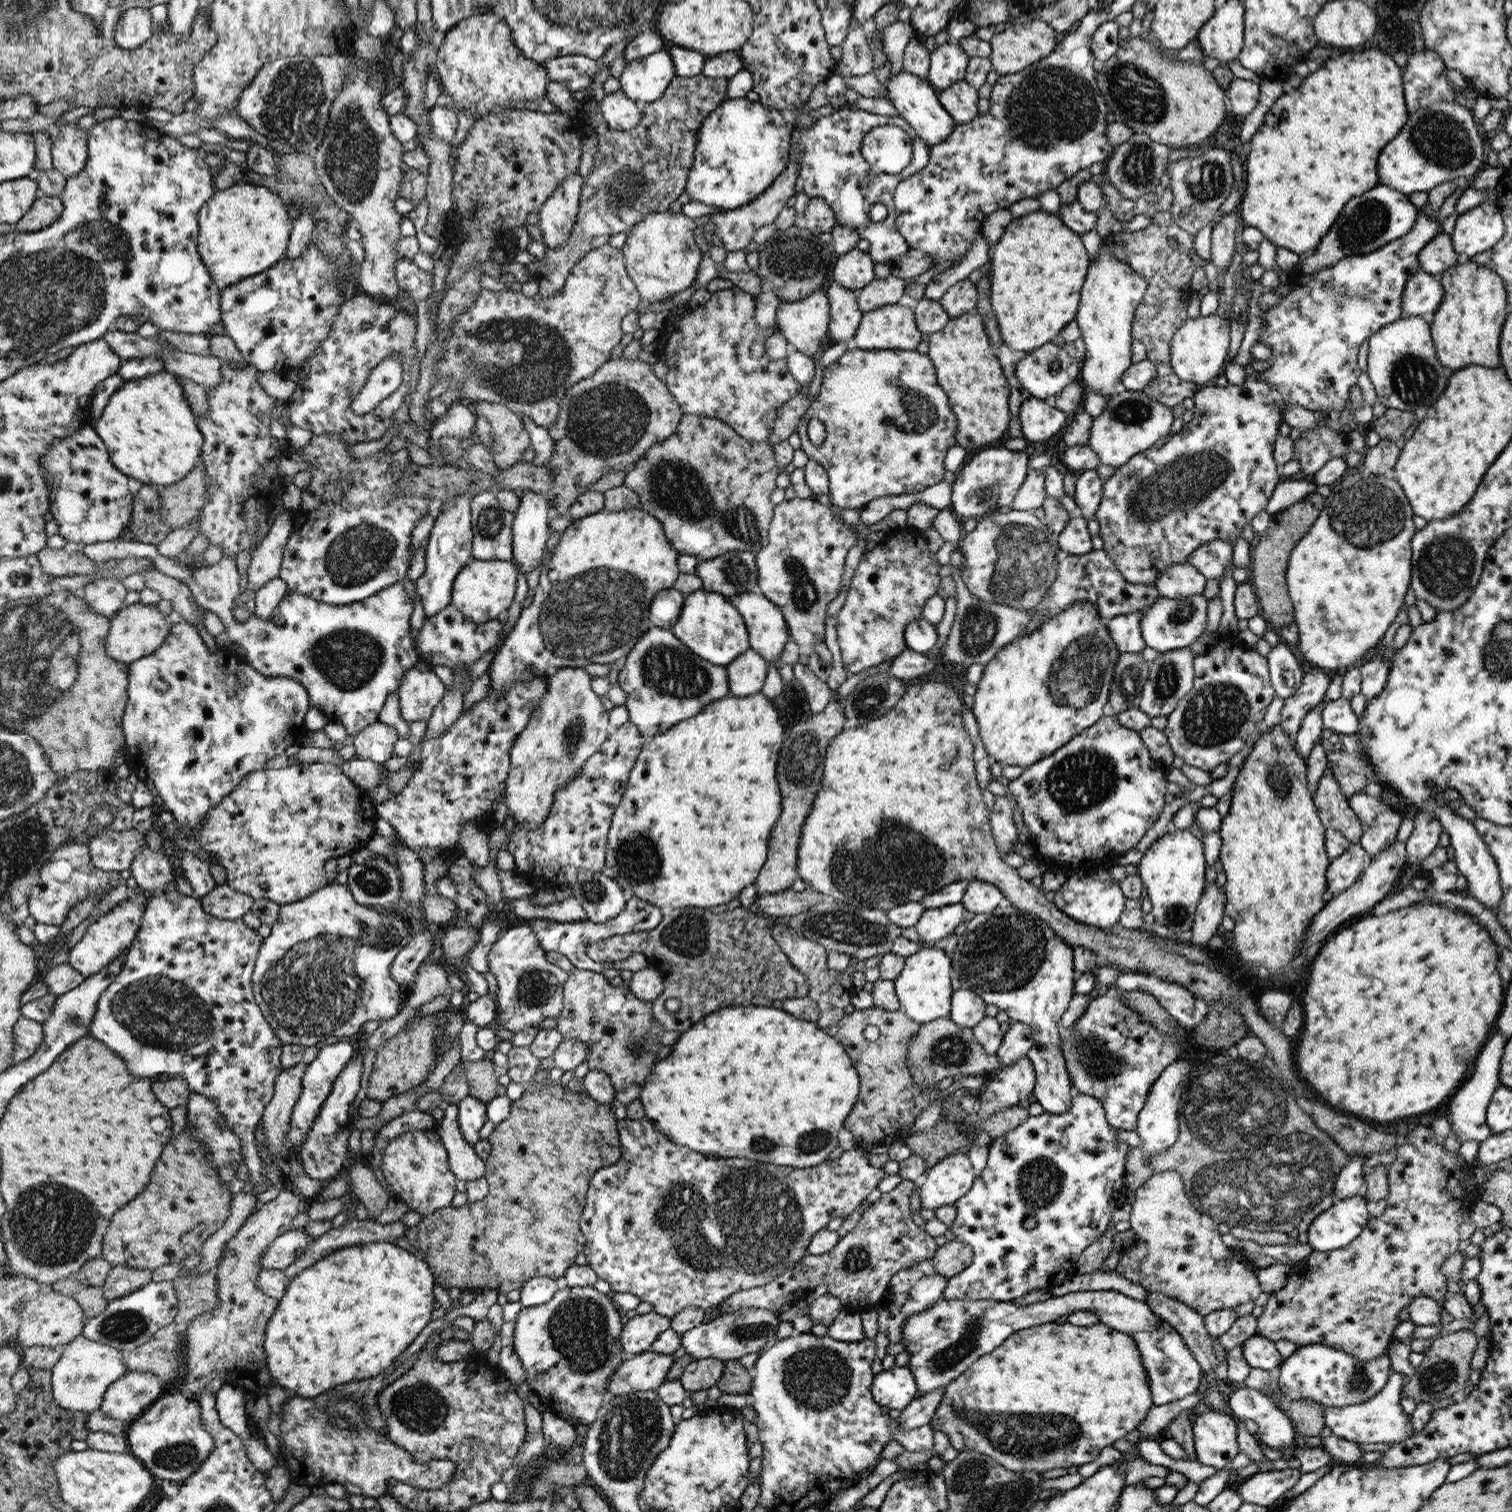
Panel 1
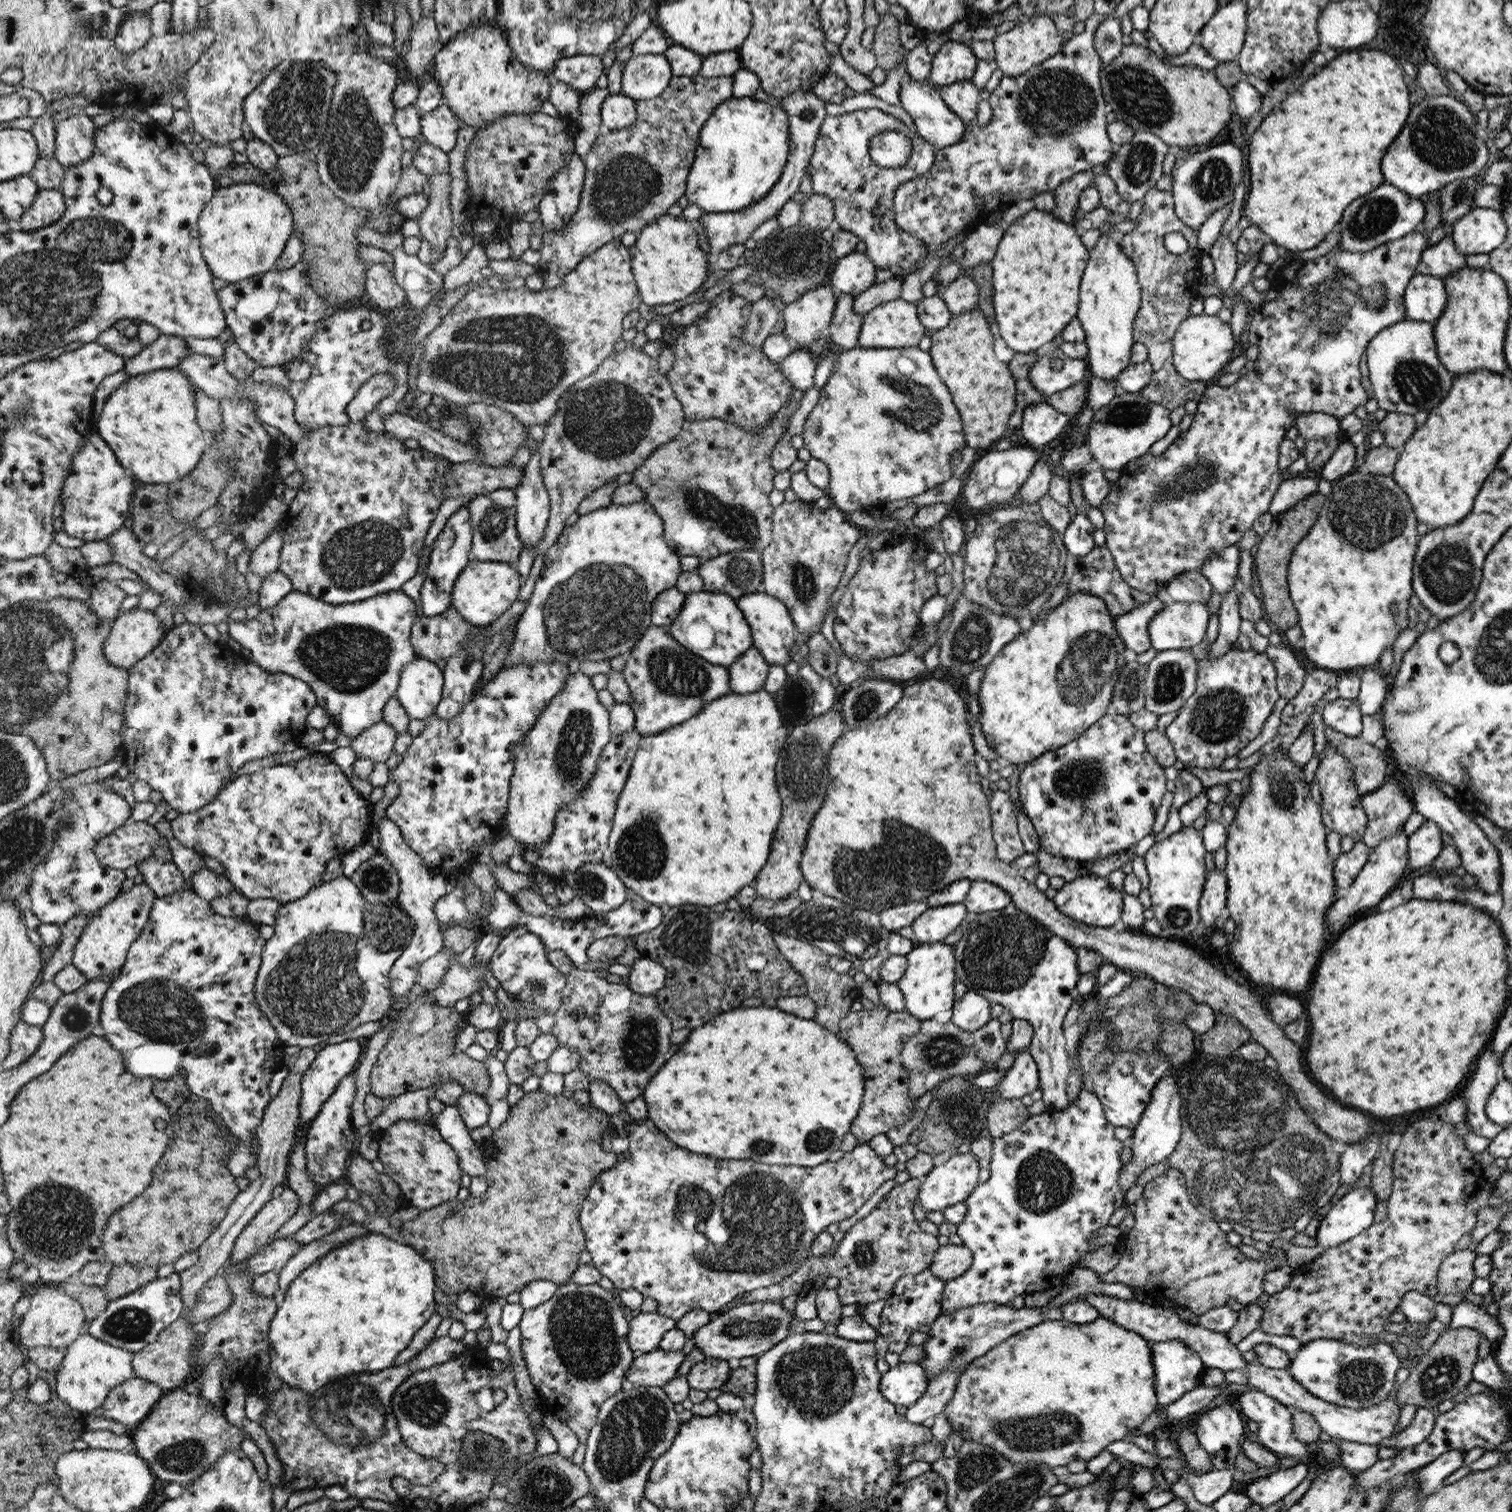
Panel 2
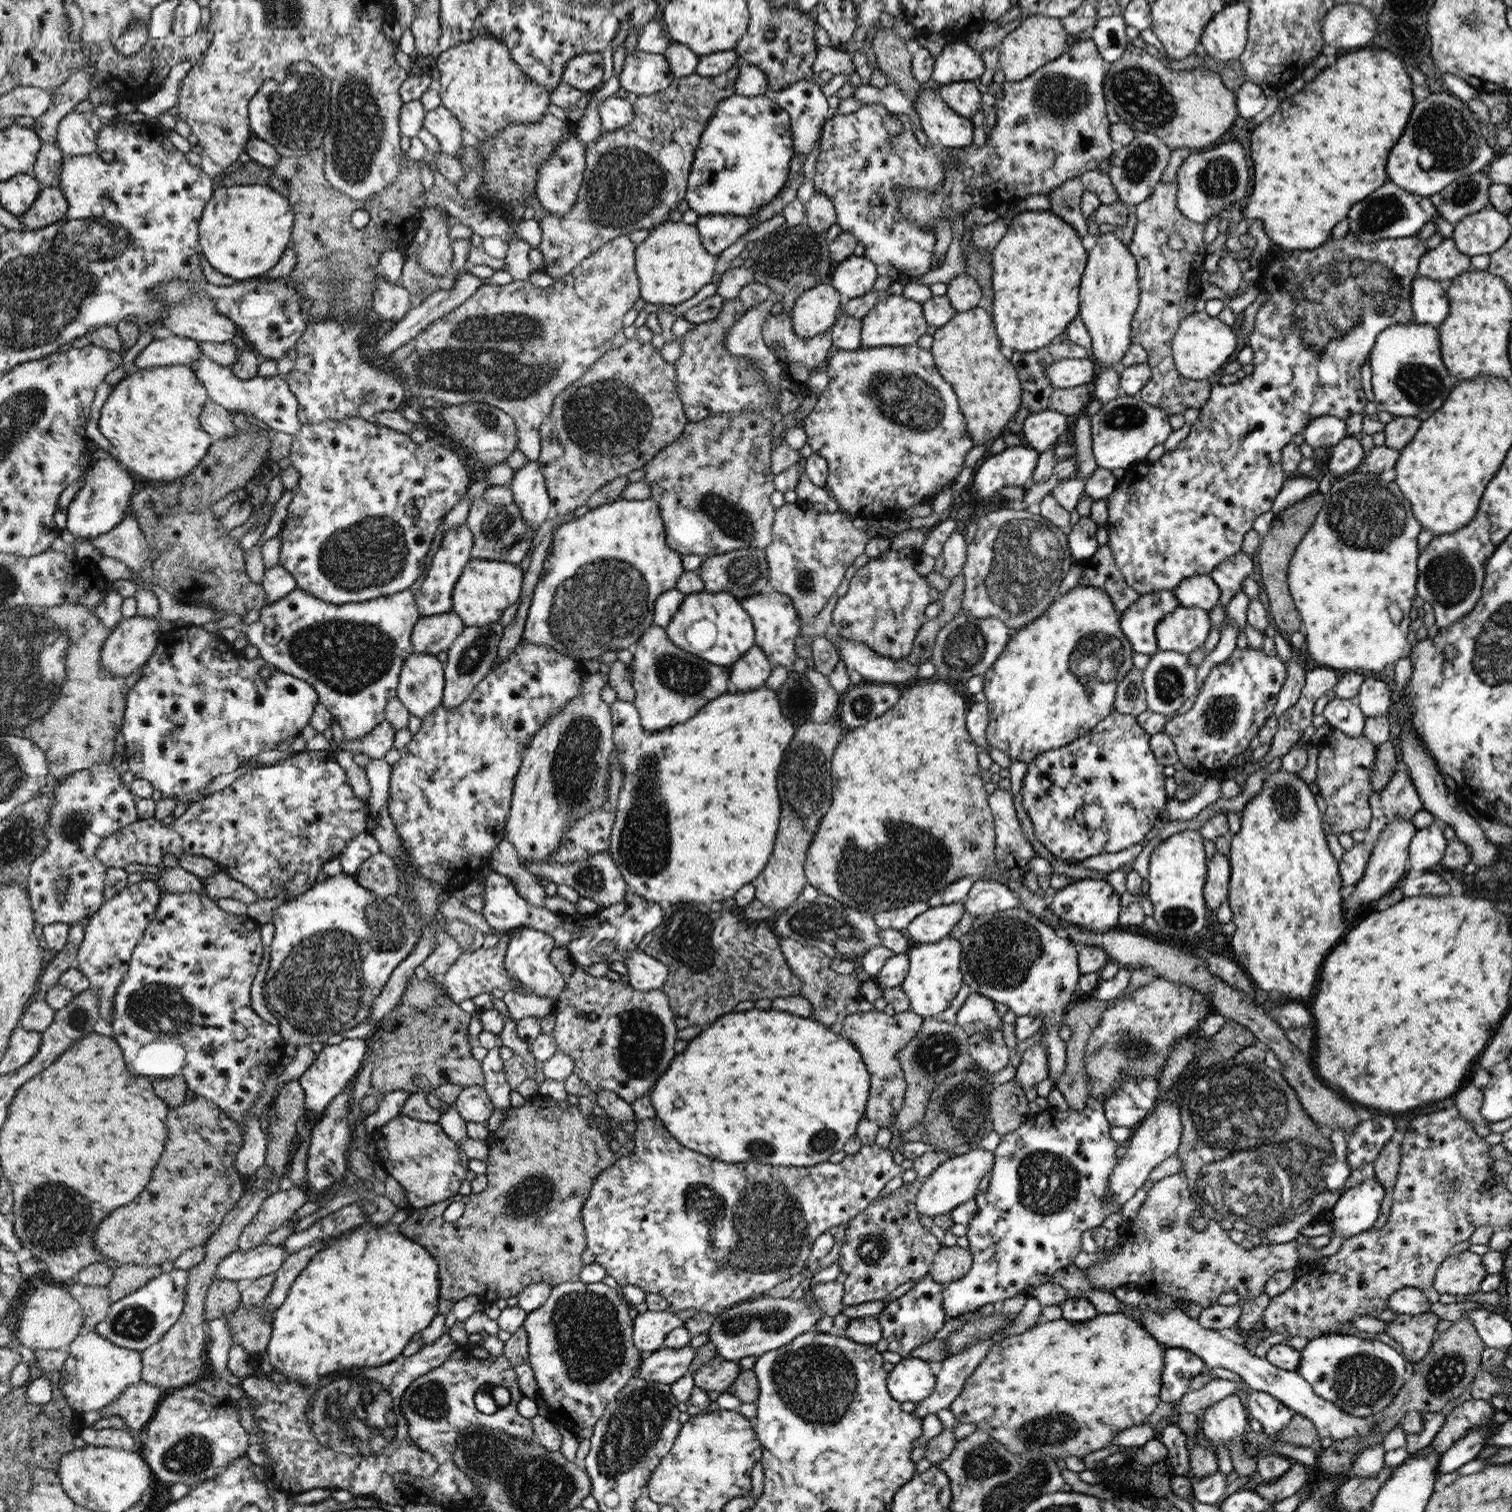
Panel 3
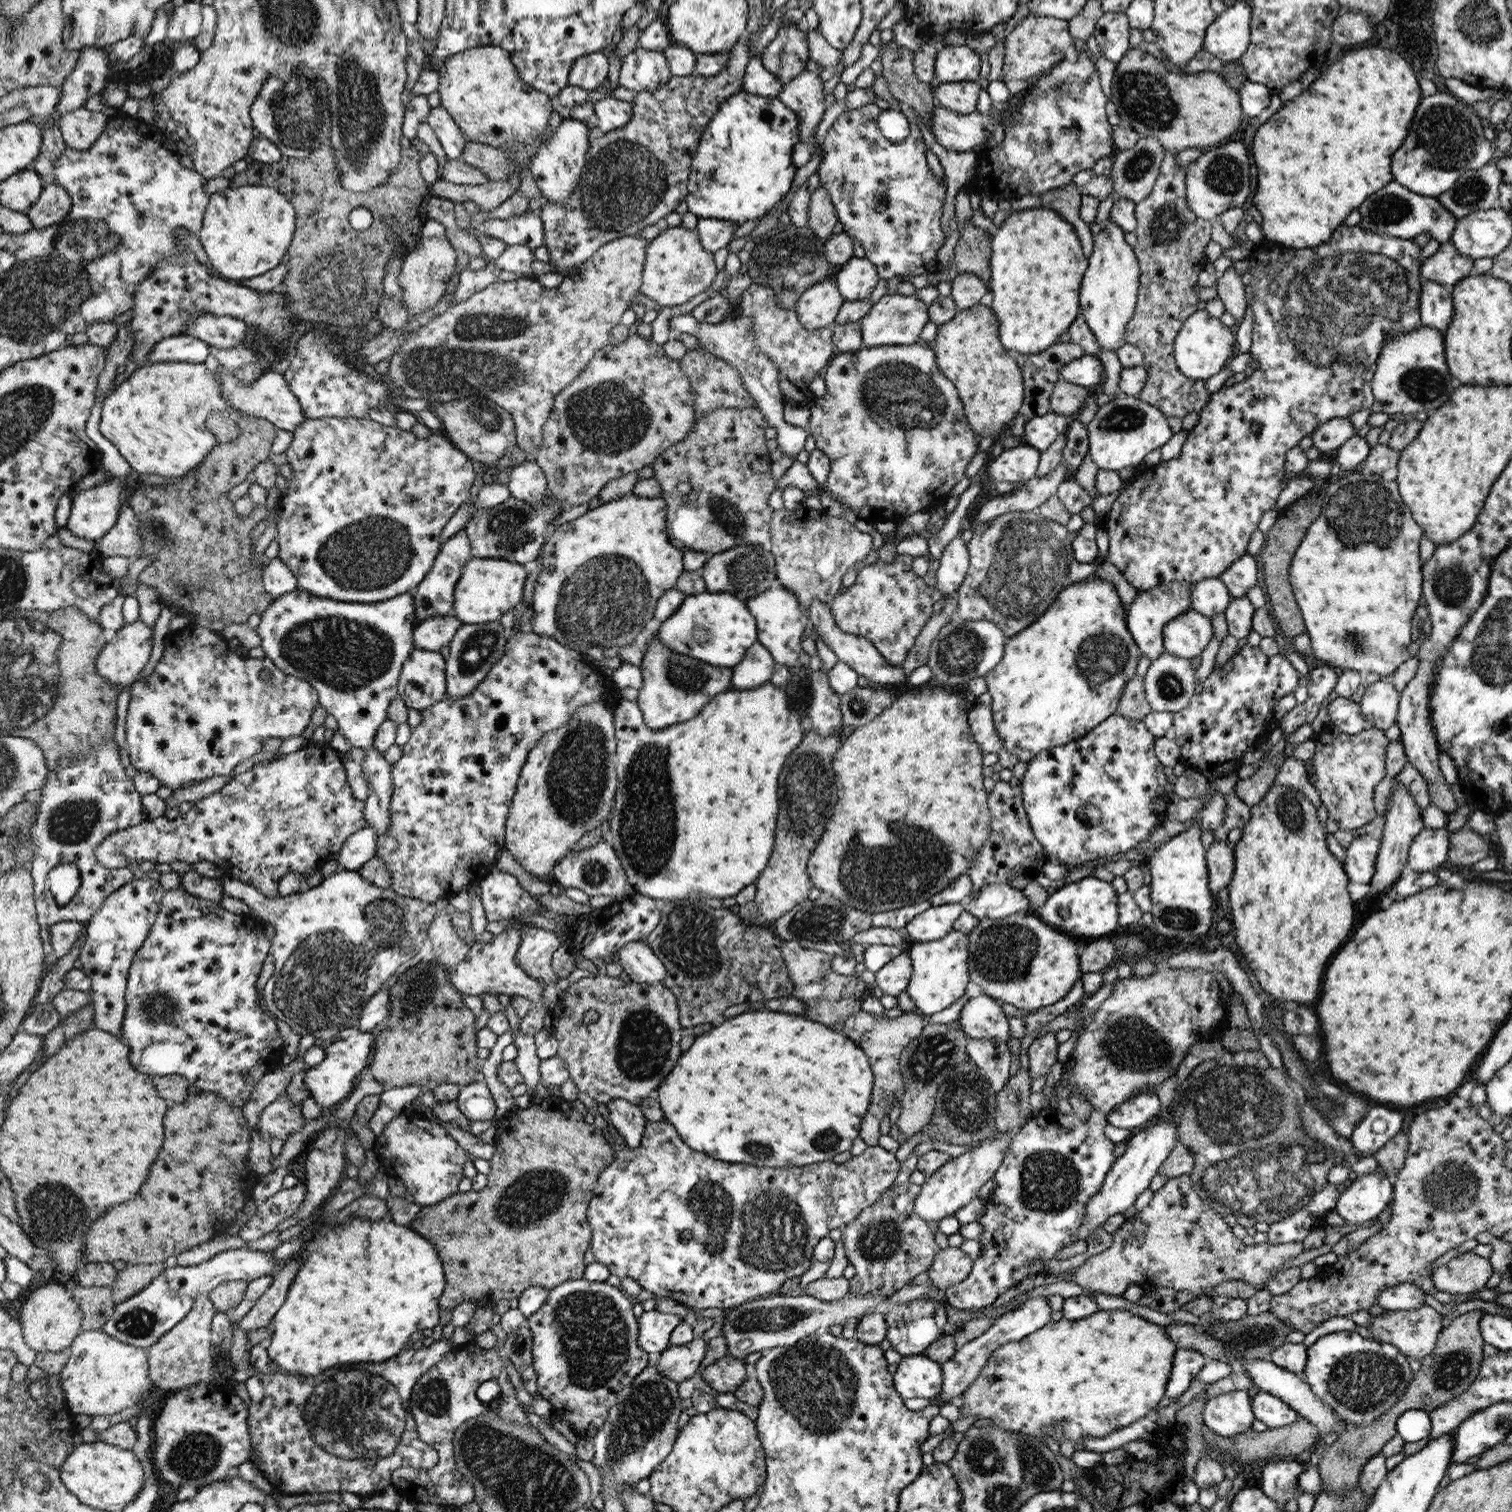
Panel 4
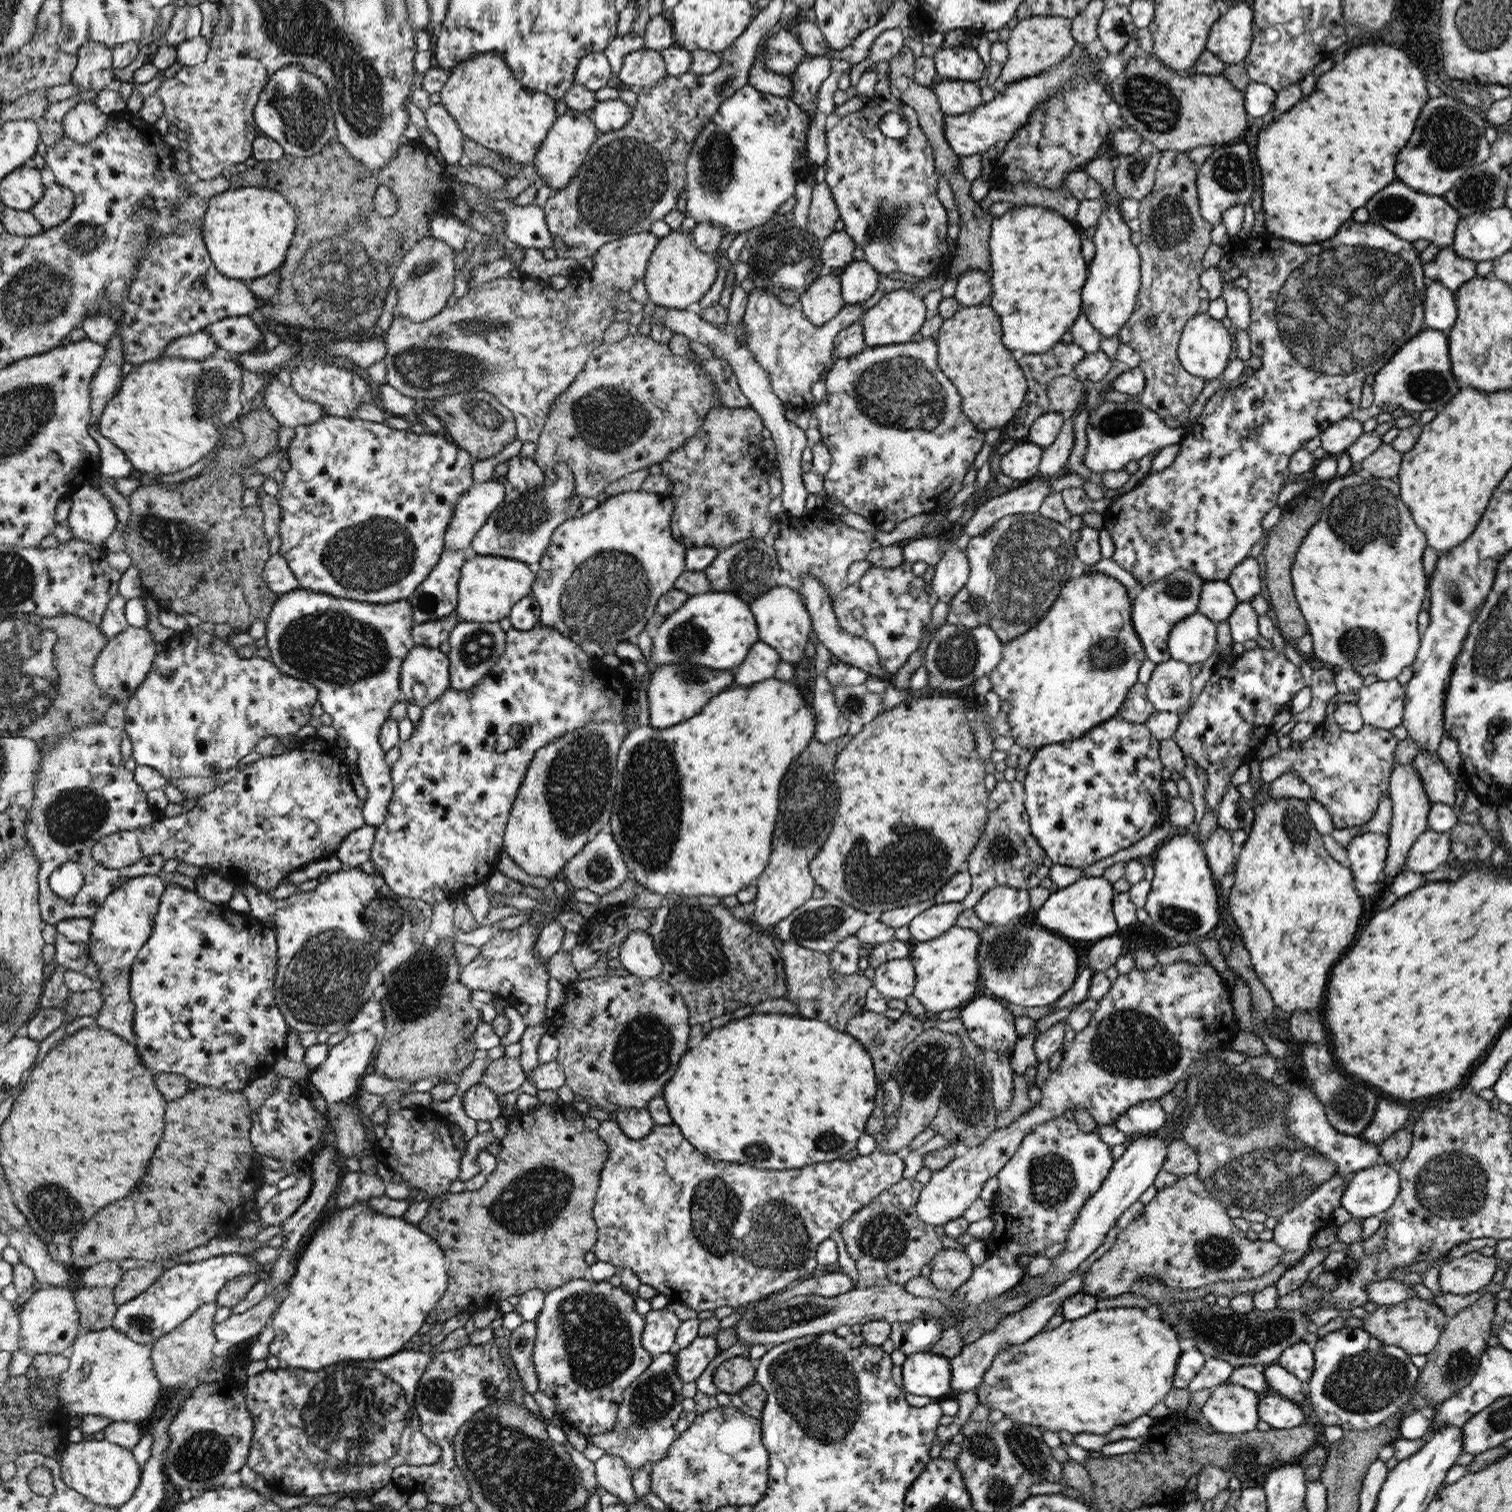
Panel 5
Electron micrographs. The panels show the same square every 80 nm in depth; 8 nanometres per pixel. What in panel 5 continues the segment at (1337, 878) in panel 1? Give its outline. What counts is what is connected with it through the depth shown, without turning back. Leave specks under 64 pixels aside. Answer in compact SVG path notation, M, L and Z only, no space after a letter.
M1370 831L1355 836L1347 846L1347 857L1354 880L1364 884L1381 881L1387 857L1388 839Z

